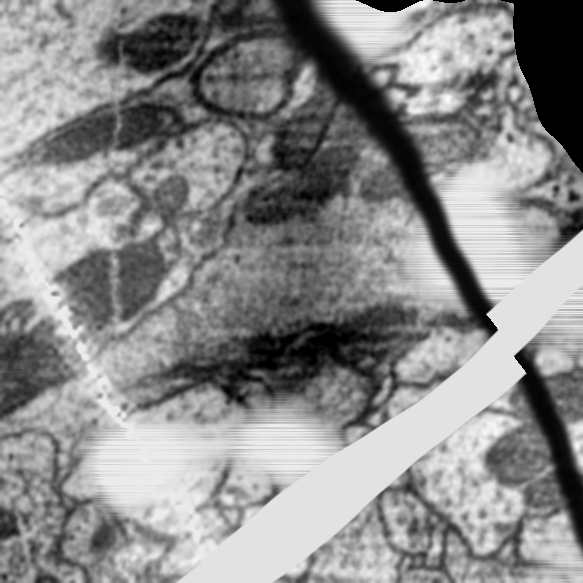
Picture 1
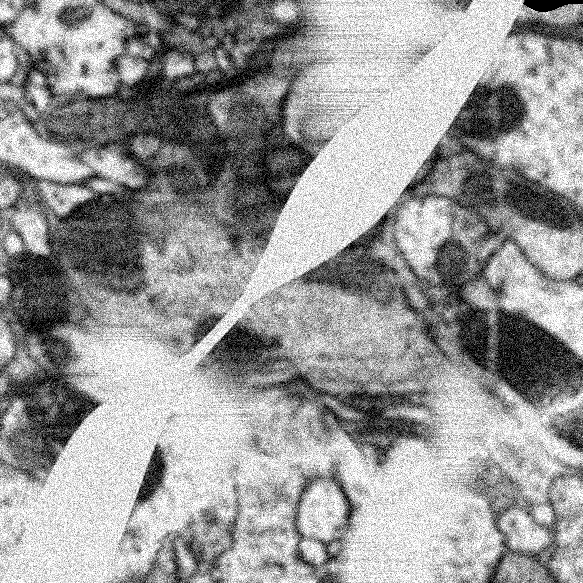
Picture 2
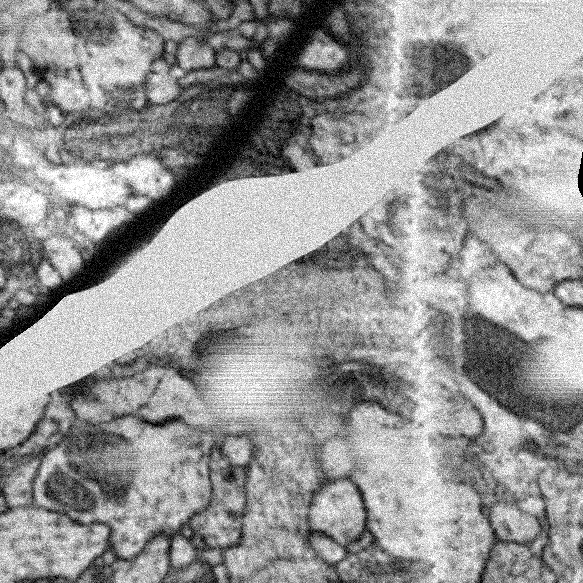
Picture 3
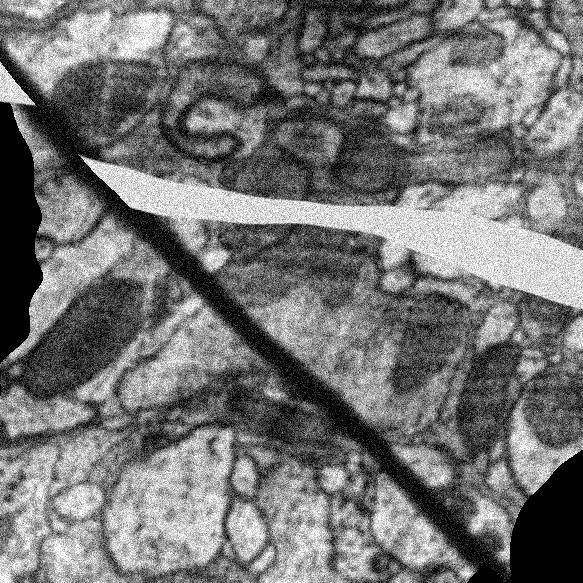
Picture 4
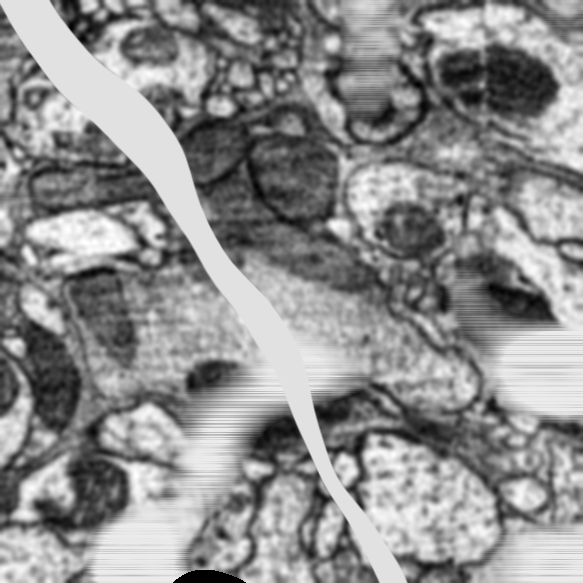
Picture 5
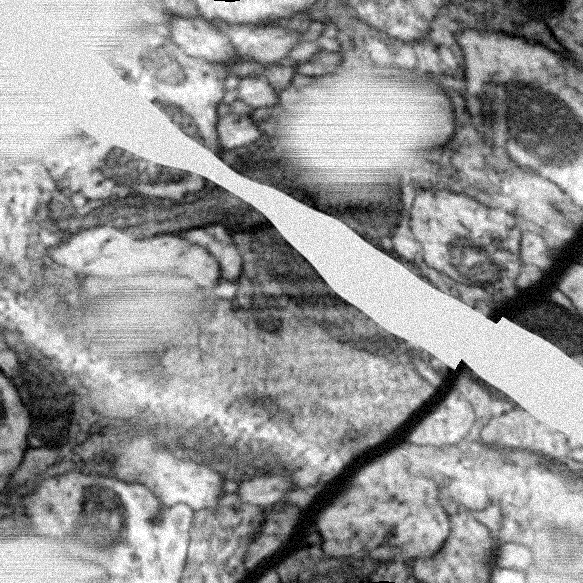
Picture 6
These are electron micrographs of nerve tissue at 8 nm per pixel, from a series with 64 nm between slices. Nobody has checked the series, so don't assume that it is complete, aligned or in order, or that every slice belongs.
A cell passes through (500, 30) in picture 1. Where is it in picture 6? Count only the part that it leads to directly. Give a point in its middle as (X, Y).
(169, 107)

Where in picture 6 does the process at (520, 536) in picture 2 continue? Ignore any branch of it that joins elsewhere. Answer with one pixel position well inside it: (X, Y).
(473, 493)

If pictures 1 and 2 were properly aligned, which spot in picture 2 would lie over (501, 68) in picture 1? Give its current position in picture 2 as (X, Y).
(27, 55)

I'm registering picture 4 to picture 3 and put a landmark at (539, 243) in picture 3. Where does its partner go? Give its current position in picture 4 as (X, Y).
(76, 197)

